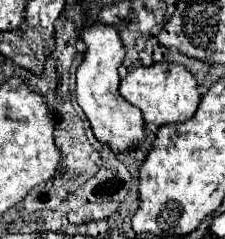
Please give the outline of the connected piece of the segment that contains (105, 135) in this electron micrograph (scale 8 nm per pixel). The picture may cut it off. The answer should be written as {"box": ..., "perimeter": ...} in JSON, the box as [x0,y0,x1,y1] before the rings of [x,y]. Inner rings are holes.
{"box":[77,24,145,152],"perimeter":[[[95,24],[93,28],[87,28],[81,38],[87,44],[87,52],[81,66],[77,68],[77,102],[89,118],[95,138],[103,146],[109,146],[115,152],[129,152],[145,140],[145,122],[141,110],[125,102],[119,94],[121,78],[117,74],[117,68],[123,64],[125,58],[121,38],[115,28],[107,24]]]}

